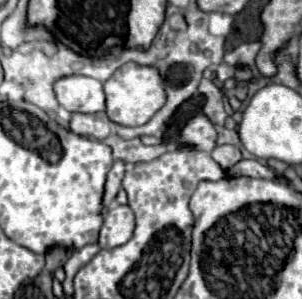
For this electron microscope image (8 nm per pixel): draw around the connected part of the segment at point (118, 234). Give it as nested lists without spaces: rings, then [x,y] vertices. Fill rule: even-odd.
[[[127,204],[111,208],[105,214],[105,222],[99,234],[99,246],[115,248],[125,244],[133,236],[133,228],[135,228],[135,216]]]

